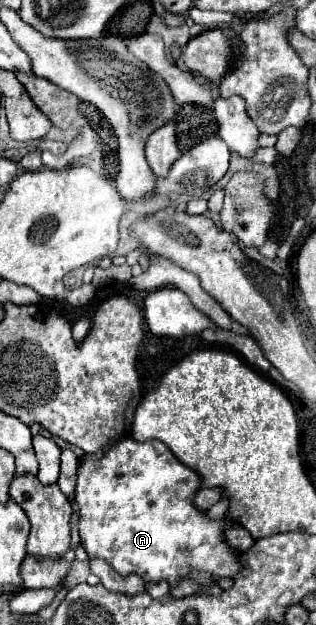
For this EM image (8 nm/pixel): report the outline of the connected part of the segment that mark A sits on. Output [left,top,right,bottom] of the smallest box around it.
[71,437,242,585]

